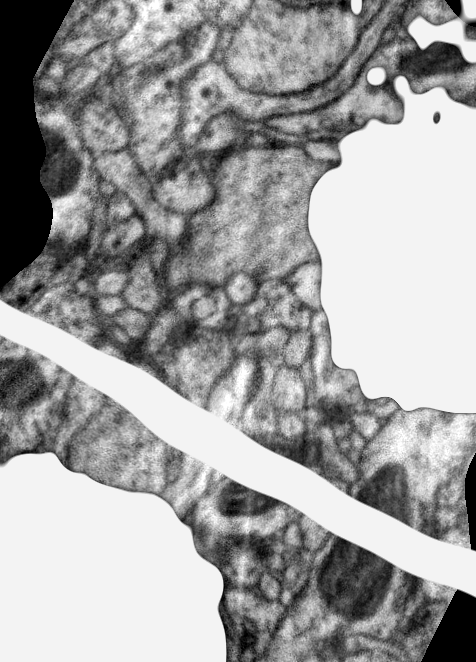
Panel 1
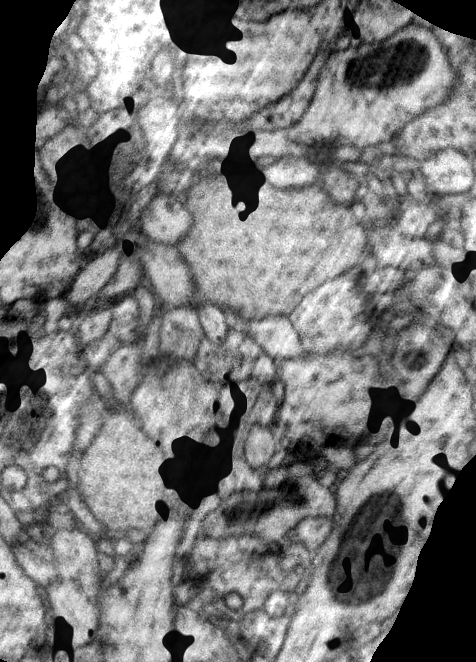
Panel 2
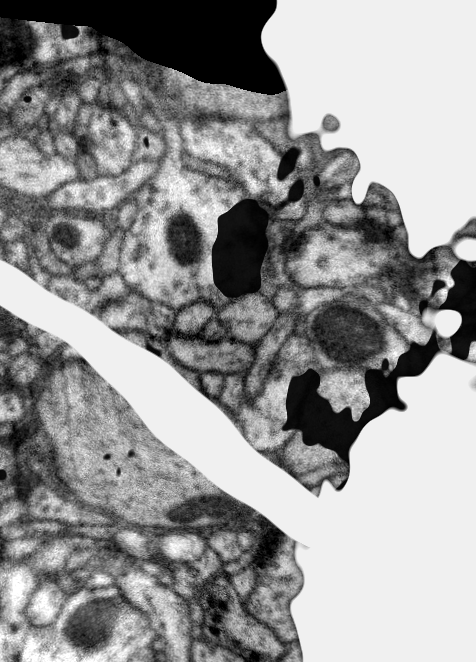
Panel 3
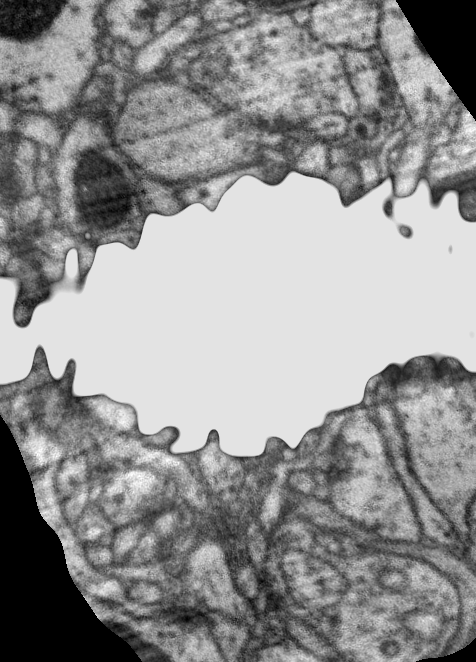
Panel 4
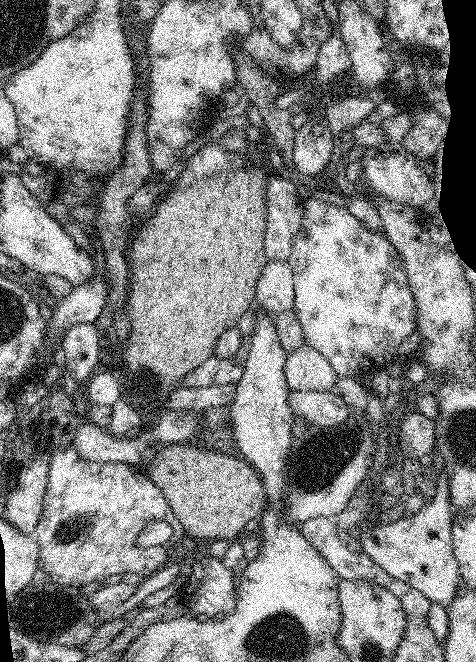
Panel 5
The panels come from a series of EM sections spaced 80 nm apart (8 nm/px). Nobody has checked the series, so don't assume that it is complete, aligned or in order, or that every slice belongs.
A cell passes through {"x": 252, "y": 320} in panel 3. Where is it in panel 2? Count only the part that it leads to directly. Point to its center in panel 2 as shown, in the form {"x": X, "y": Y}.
{"x": 259, "y": 443}

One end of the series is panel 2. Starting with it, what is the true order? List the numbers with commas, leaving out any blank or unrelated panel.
2, 1, 5, 4, 3

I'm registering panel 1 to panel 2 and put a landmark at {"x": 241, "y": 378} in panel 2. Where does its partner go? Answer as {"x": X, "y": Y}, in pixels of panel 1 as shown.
{"x": 271, "y": 329}

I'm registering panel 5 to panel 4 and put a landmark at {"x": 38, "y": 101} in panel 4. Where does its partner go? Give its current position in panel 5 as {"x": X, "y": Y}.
{"x": 314, "y": 557}

